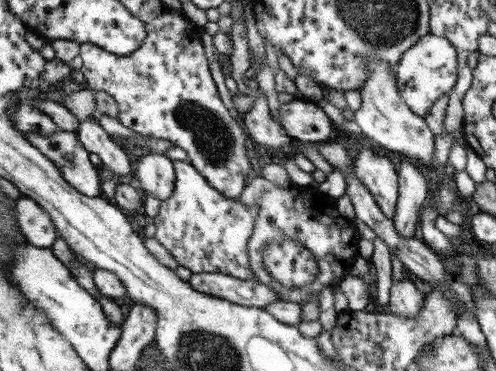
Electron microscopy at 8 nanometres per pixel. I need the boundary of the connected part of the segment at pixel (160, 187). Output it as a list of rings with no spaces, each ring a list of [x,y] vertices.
[[[151,152],[139,157],[134,175],[140,181],[146,197],[153,195],[163,202],[175,192],[178,175],[174,161],[165,154]]]

